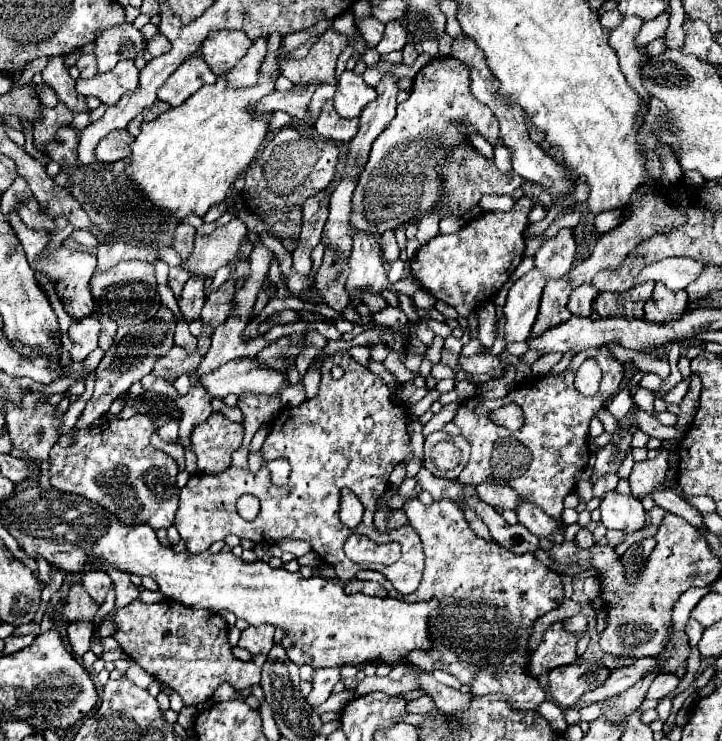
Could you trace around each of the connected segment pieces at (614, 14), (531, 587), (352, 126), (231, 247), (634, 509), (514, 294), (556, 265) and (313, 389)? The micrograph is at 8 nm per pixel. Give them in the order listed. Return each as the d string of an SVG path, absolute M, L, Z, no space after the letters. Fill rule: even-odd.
M609 10L609 12L605 12L605 14L601 16L601 24L603 24L607 30L611 30L611 28L615 28L617 24L621 24L621 18L623 18L623 14L621 14L619 10Z
M407 500L401 508L401 512L407 516L409 526L419 534L423 542L423 552L425 552L425 570L419 588L403 596L393 590L391 584L385 584L389 590L389 596L407 600L407 602L417 602L417 600L429 600L437 598L439 608L431 612L429 620L429 630L433 638L433 650L431 652L411 652L407 656L407 662L421 668L423 672L435 672L443 670L455 674L462 684L470 685L470 693L475 696L481 694L505 694L507 702L515 710L535 710L543 700L545 700L545 690L541 684L525 674L525 662L513 660L507 666L507 672L501 678L495 678L489 674L489 658L529 658L529 648L527 640L533 630L533 622L547 614L553 608L559 608L563 604L563 582L561 574L549 570L543 562L539 562L533 554L513 554L511 550L505 550L505 546L497 542L487 542L479 538L463 518L463 512L455 506L455 502L449 500L435 500L433 504L425 506L419 500ZM465 664L480 664L477 673L465 670Z
M325 100L321 114L315 122L315 130L327 140L349 142L359 130L359 118L351 118L351 120L341 118L333 108L333 100Z
M235 218L225 226L219 226L213 234L195 234L195 244L191 254L181 260L181 266L191 274L213 276L227 260L237 258L239 246L247 236L245 224Z
M609 490L605 492L599 510L601 510L601 524L605 528L615 528L625 532L635 532L643 528L645 508L631 494L625 496L619 494L617 490Z
M537 268L521 276L509 290L503 314L507 318L505 338L507 342L525 342L531 334L533 322L539 312L541 294L545 288L545 278Z
M563 228L557 236L547 238L545 244L535 254L535 266L545 272L547 278L561 278L575 260L577 242L573 236L573 228Z
M319 365L311 366L304 375L303 383L306 392L306 399L313 398L317 395L321 375Z

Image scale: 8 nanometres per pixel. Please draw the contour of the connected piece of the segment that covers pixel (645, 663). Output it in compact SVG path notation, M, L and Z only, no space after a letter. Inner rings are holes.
M653 656L649 658L639 658L635 660L631 666L623 666L623 668L617 668L609 674L609 678L603 682L603 686L599 686L597 690L589 690L581 696L579 700L579 706L587 706L587 704L593 704L593 702L599 702L599 700L605 700L609 696L615 696L627 688L631 688L643 674L647 674L651 668L655 666L655 660Z

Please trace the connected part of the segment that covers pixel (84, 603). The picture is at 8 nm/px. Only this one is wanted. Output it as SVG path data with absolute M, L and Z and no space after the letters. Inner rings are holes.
M77 582L77 584L71 586L69 596L63 600L61 620L65 620L65 622L77 622L77 620L85 618L89 622L95 622L97 610L99 610L99 604L93 602L93 598L87 594L85 586Z

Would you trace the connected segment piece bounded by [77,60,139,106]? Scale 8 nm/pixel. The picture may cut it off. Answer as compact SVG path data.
M121 60L113 70L95 74L89 80L77 80L77 92L81 96L97 96L103 104L115 104L125 92L133 92L139 84L139 70L133 60Z

